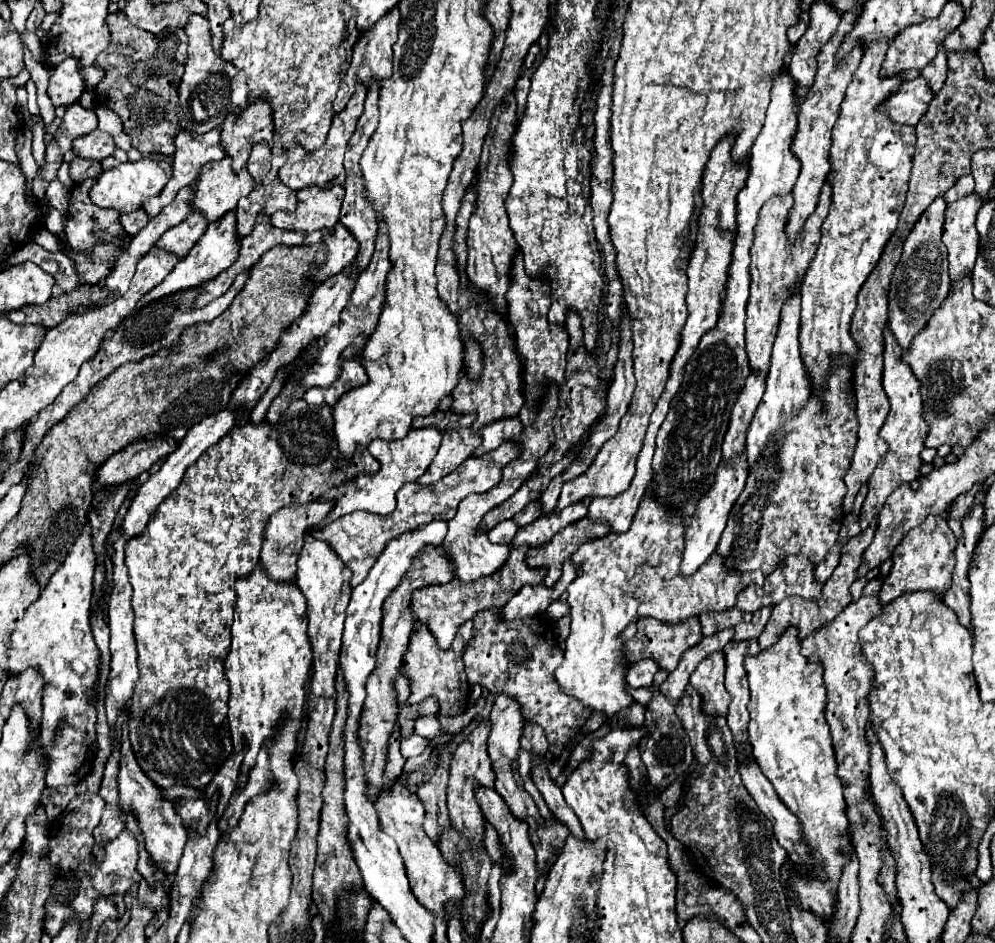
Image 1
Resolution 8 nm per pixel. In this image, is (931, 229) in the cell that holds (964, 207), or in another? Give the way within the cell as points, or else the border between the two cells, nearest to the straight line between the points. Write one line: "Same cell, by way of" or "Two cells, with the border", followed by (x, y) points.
Two cells, with the border (947, 203), (947, 207), (945, 210), (944, 232), (942, 233), (942, 241), (948, 250), (948, 269), (951, 280), (953, 282)

